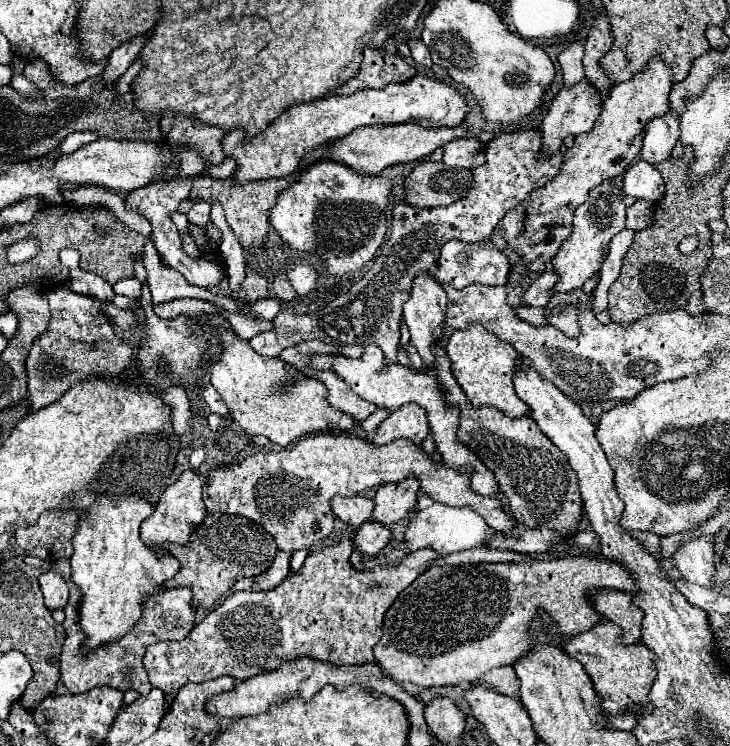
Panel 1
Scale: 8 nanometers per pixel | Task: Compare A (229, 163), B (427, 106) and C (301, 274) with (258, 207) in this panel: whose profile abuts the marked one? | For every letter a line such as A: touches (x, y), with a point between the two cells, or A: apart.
A: touches (219, 178)
B: touches (261, 179)
C: apart

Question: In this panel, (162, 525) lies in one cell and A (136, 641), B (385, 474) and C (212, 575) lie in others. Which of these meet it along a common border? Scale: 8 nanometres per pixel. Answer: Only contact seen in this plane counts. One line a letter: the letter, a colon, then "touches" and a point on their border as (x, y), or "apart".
A: apart
B: touches (202, 497)
C: touches (191, 536)

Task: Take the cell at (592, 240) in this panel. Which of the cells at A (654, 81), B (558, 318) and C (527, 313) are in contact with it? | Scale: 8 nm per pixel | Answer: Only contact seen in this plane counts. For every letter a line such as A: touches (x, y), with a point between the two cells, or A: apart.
A: touches (573, 217)
B: touches (565, 291)
C: apart

